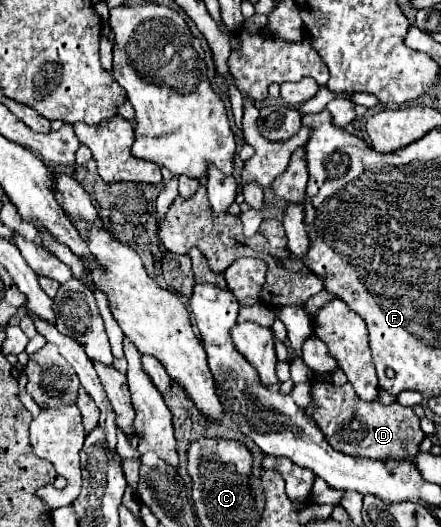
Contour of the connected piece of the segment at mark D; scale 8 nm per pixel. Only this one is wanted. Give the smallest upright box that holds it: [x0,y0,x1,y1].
[305,379,425,463]

